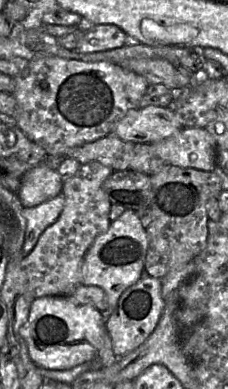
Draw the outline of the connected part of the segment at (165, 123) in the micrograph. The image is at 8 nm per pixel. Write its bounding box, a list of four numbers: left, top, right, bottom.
[112,106,183,143]

